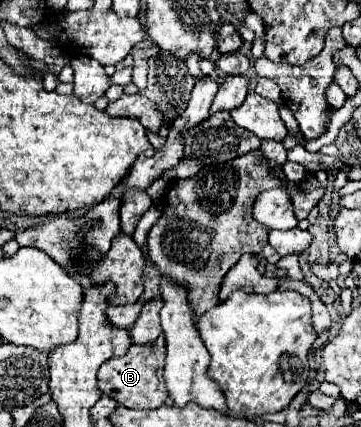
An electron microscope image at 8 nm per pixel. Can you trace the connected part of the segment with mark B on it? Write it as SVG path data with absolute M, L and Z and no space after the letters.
M160 335L154 343L146 345L132 345L124 357L114 357L102 365L98 371L98 387L104 395L114 397L120 405L130 409L158 409L164 405L168 391L162 381L164 371L164 357L166 357L166 343L164 335Z

